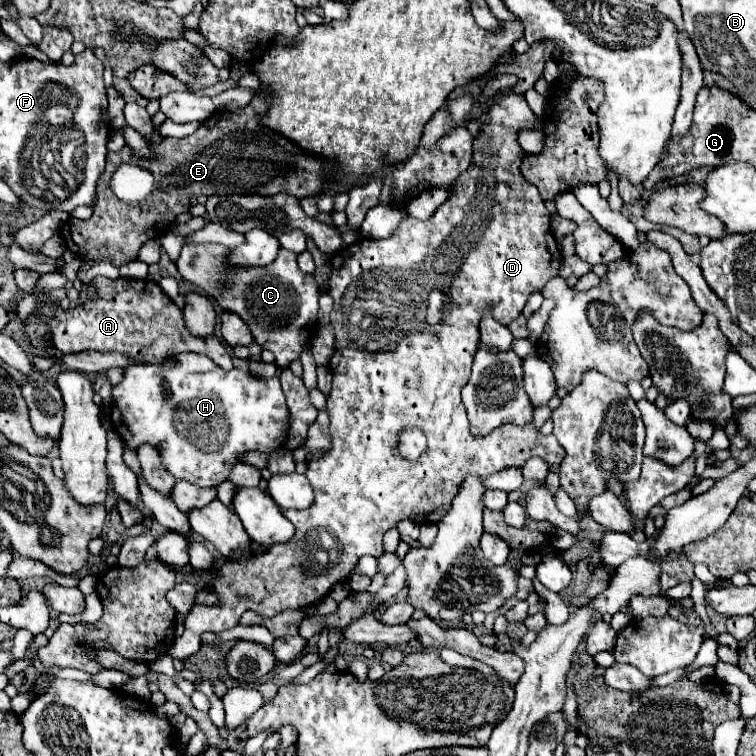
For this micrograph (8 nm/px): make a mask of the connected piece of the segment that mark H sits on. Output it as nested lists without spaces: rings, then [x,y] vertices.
[[[176,353],[158,365],[130,365],[124,369],[122,381],[112,389],[110,421],[132,449],[142,443],[156,445],[164,467],[174,477],[200,487],[216,487],[226,481],[230,467],[244,451],[270,453],[282,447],[280,441],[284,441],[288,431],[288,407],[278,377],[258,379],[242,369],[224,371],[200,353]]]

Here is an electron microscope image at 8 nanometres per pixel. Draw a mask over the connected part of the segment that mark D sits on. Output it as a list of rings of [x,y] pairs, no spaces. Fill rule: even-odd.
[[[498,75],[496,79],[490,79],[488,85],[484,87],[484,93],[480,97],[480,103],[486,103],[488,99],[492,101],[490,109],[488,109],[488,117],[490,117],[490,125],[484,127],[480,131],[480,135],[474,139],[474,145],[476,145],[476,153],[474,153],[474,159],[472,159],[472,165],[466,169],[464,175],[460,175],[452,185],[450,185],[450,197],[446,203],[442,203],[434,215],[426,221],[420,221],[412,215],[408,215],[404,219],[404,225],[400,225],[400,231],[396,231],[390,239],[384,239],[384,241],[376,241],[376,239],[360,239],[356,243],[352,243],[348,249],[344,249],[342,253],[336,253],[332,259],[330,259],[330,265],[332,265],[332,273],[330,273],[330,279],[328,279],[328,295],[334,299],[334,309],[332,309],[332,327],[334,327],[334,333],[336,333],[336,353],[332,355],[330,359],[330,371],[334,375],[334,381],[332,381],[332,391],[328,395],[328,413],[330,413],[330,447],[324,451],[324,455],[308,461],[308,469],[306,469],[306,477],[314,489],[314,503],[308,507],[308,509],[284,509],[282,515],[288,517],[288,521],[294,523],[296,527],[296,533],[290,541],[286,543],[276,543],[272,545],[266,553],[252,553],[252,557],[248,557],[244,563],[236,563],[236,561],[226,561],[220,571],[212,577],[212,589],[216,591],[218,595],[218,605],[194,605],[192,611],[188,613],[186,617],[186,623],[184,623],[184,635],[174,639],[172,647],[170,647],[170,655],[172,657],[178,657],[178,659],[184,659],[184,657],[190,657],[194,655],[198,649],[200,649],[200,635],[204,631],[226,631],[230,627],[234,627],[240,619],[240,615],[246,611],[246,609],[252,609],[256,611],[258,615],[262,617],[276,617],[280,611],[286,611],[286,609],[306,609],[314,603],[318,603],[322,597],[328,595],[328,591],[336,585],[336,583],[342,583],[346,581],[346,577],[350,575],[350,571],[354,569],[354,565],[358,563],[358,559],[362,555],[384,555],[384,545],[382,545],[382,537],[388,529],[394,529],[402,519],[414,519],[414,523],[418,525],[428,525],[428,523],[438,523],[444,513],[448,511],[448,505],[452,503],[452,497],[456,495],[456,489],[460,487],[460,481],[464,481],[464,477],[468,473],[480,473],[480,475],[492,475],[492,473],[498,473],[506,467],[522,467],[530,457],[540,457],[548,463],[548,467],[558,467],[562,461],[564,461],[564,449],[562,445],[556,441],[554,435],[542,435],[534,423],[528,423],[524,427],[516,427],[516,425],[504,425],[504,427],[498,427],[494,429],[492,433],[488,435],[472,435],[470,431],[470,421],[468,421],[468,413],[464,409],[464,403],[462,403],[462,397],[460,397],[460,389],[468,383],[468,377],[470,377],[470,367],[472,367],[472,359],[474,359],[474,353],[480,345],[480,333],[478,333],[478,323],[480,323],[480,317],[486,309],[486,305],[494,303],[494,317],[508,325],[512,319],[516,319],[528,297],[536,291],[542,291],[542,287],[560,273],[560,265],[562,265],[562,255],[558,251],[558,245],[556,245],[556,239],[550,231],[550,217],[548,217],[548,209],[538,193],[538,189],[534,185],[530,185],[524,175],[520,173],[520,161],[524,157],[524,151],[522,147],[518,145],[516,141],[516,135],[520,129],[542,129],[542,121],[536,119],[536,115],[530,111],[524,95],[504,95],[500,99],[496,99],[496,93],[500,91],[508,91],[512,85],[516,83],[516,75]],[[404,425],[416,425],[416,427],[422,427],[426,437],[428,437],[428,453],[422,457],[422,461],[414,461],[414,463],[408,463],[408,461],[402,461],[398,457],[398,451],[396,451],[396,437],[398,437],[398,431],[404,427]]]

